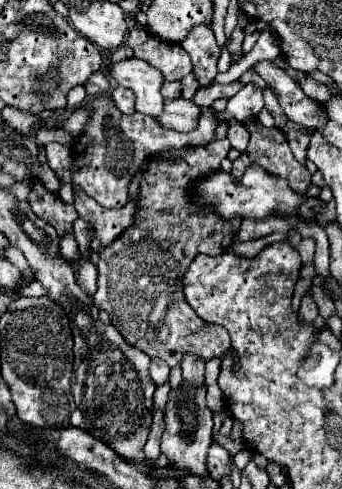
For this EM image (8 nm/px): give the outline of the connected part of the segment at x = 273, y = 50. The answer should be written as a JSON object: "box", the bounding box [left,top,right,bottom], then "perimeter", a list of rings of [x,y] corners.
{"box":[214,28,280,84],"perimeter":[[[266,28],[266,30],[262,30],[262,34],[260,34],[258,42],[254,44],[252,52],[248,52],[238,64],[232,64],[226,74],[218,74],[214,82],[216,82],[216,84],[234,82],[234,80],[238,80],[246,70],[250,70],[256,62],[274,60],[278,54],[280,54],[280,40],[278,40],[278,34],[276,34],[272,28]]]}

